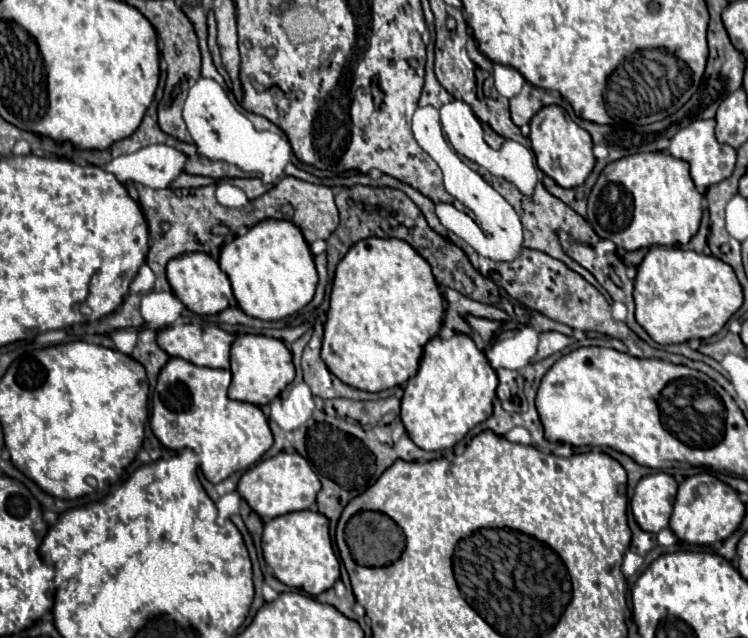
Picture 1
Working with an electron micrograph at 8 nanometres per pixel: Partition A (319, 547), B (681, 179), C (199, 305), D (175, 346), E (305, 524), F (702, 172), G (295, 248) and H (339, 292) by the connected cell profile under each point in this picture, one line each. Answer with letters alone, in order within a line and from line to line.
A E
B
C
D
F
G
H

